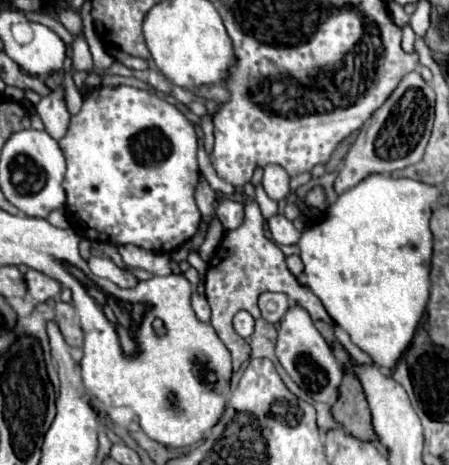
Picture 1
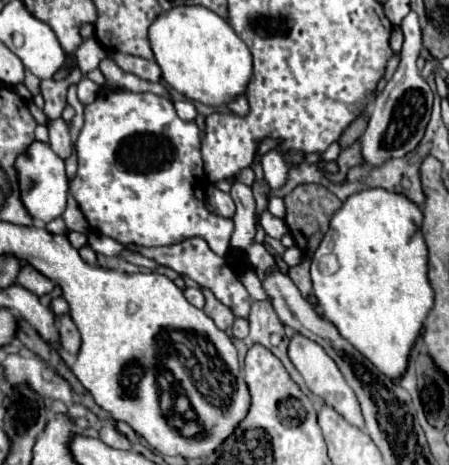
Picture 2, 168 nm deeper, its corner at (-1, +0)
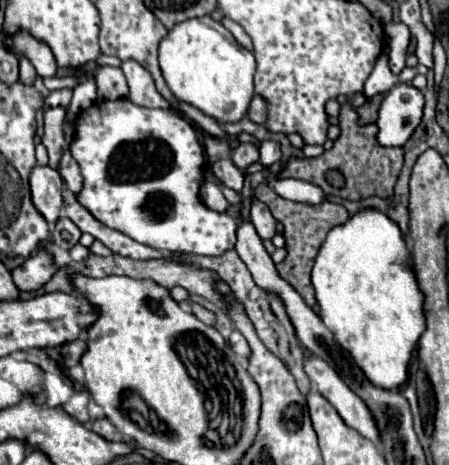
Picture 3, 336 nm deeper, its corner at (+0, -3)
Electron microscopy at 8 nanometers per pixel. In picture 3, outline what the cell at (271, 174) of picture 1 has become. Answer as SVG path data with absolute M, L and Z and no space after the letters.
M264 140L260 142L260 164L264 168L272 166L274 162L278 162L282 158L282 152L280 152L280 144L274 142L274 140Z

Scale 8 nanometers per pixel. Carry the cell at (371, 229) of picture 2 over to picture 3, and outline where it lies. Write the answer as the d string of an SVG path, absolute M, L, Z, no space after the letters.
M362 210L354 214L346 224L328 232L328 238L320 248L312 270L312 284L316 288L322 322L334 334L338 344L352 356L364 376L376 388L384 390L396 390L406 382L412 350L426 328L422 312L424 296L418 288L412 268L404 266L406 258L408 250L400 228L378 210Z

